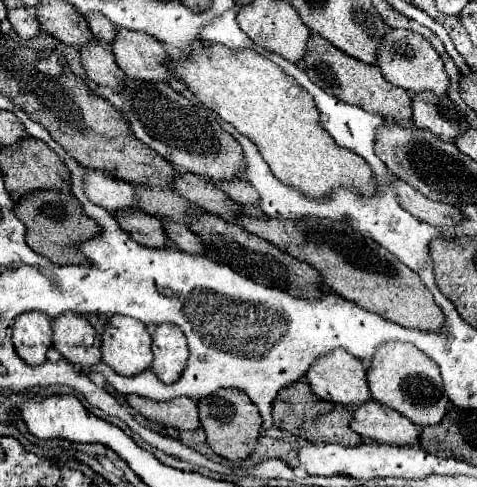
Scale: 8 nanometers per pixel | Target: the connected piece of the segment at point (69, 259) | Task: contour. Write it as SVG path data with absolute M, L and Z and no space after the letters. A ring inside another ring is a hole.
M39 190L31 192L15 204L17 218L27 226L27 244L37 254L49 258L53 264L83 264L87 266L89 260L77 248L79 242L91 240L93 236L101 234L101 226L91 220L85 212L81 202L71 192L57 192L57 190Z

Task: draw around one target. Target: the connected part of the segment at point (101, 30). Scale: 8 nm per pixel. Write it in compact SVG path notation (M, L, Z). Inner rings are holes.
M91 14L89 28L99 42L113 42L113 38L117 34L117 28L103 14Z

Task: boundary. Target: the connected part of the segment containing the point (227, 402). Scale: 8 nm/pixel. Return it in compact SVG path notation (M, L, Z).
M217 390L215 394L199 400L199 420L207 434L211 450L227 460L245 460L255 452L257 438L261 432L261 416L257 406L241 390Z

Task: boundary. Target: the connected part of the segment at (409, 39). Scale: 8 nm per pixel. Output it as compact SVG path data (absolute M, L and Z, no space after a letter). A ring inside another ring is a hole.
M393 30L385 34L383 42L379 44L379 68L393 86L399 86L411 94L429 90L435 96L441 96L449 88L449 76L445 74L443 60L433 46L413 30Z

